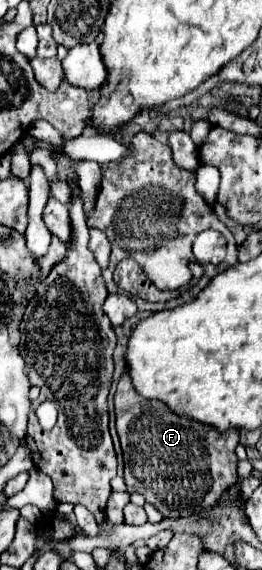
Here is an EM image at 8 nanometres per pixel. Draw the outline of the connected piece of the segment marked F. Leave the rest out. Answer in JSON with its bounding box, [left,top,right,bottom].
[114,371,240,517]

